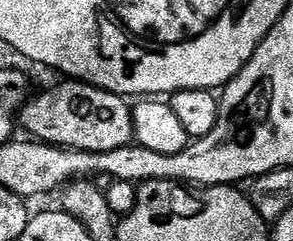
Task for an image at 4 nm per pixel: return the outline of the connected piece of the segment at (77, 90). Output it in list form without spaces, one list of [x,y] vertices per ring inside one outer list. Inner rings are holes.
[[[76,79],[62,80],[62,85],[49,89],[46,93],[34,96],[24,102],[19,110],[19,125],[26,129],[26,134],[46,145],[56,145],[67,149],[78,149],[88,153],[106,153],[123,149],[134,144],[133,110],[130,102],[122,94],[109,93],[105,89],[98,89],[96,85],[86,85],[84,81]]]

